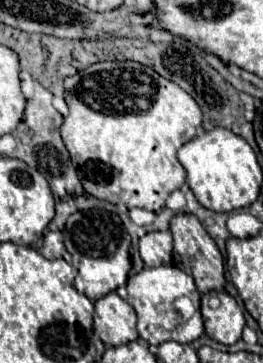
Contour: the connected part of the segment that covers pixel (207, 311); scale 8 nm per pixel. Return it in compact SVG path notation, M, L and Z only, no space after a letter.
M210 292L202 296L202 318L206 334L220 344L236 344L246 326L240 304L226 292Z

